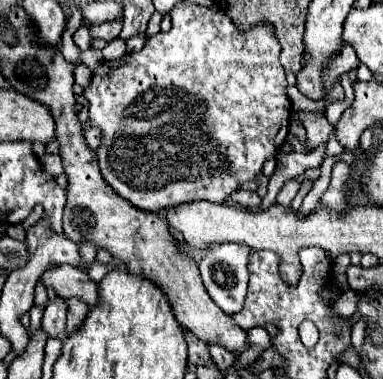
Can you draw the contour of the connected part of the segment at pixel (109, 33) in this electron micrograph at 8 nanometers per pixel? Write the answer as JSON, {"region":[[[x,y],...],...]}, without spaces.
{"region":[[[105,22],[105,24],[93,24],[91,30],[91,38],[103,38],[103,40],[115,40],[121,32],[123,22]]]}

